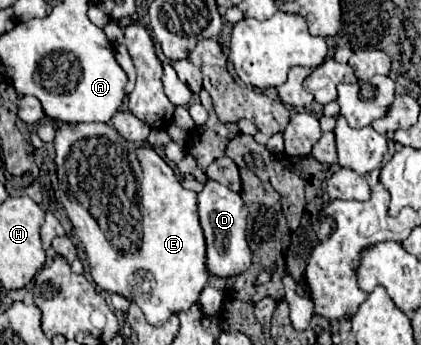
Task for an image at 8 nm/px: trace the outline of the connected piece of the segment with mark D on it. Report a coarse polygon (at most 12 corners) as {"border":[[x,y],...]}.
{"border":[[218,181],[198,193],[206,269],[228,279],[246,273],[248,209]]}

